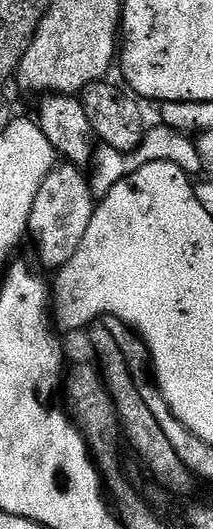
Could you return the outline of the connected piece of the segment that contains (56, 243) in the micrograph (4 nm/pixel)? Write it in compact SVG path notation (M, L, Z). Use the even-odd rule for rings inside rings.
M70 163L56 164L45 183L41 183L41 191L37 191L29 222L29 237L35 240L39 261L45 268L57 271L77 255L77 247L81 247L81 239L85 239L85 231L89 231L96 204L84 170Z

